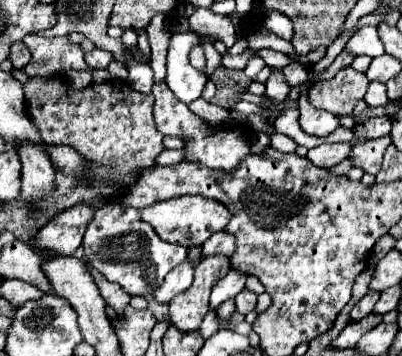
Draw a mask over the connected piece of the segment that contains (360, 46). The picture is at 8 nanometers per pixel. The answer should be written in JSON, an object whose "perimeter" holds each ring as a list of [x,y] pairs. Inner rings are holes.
{"perimeter":[[[373,26],[359,28],[349,38],[349,42],[345,44],[345,50],[351,52],[351,54],[367,54],[367,56],[381,56],[381,54],[385,54],[383,44],[381,44],[379,34],[377,34],[377,28],[373,28]]]}

